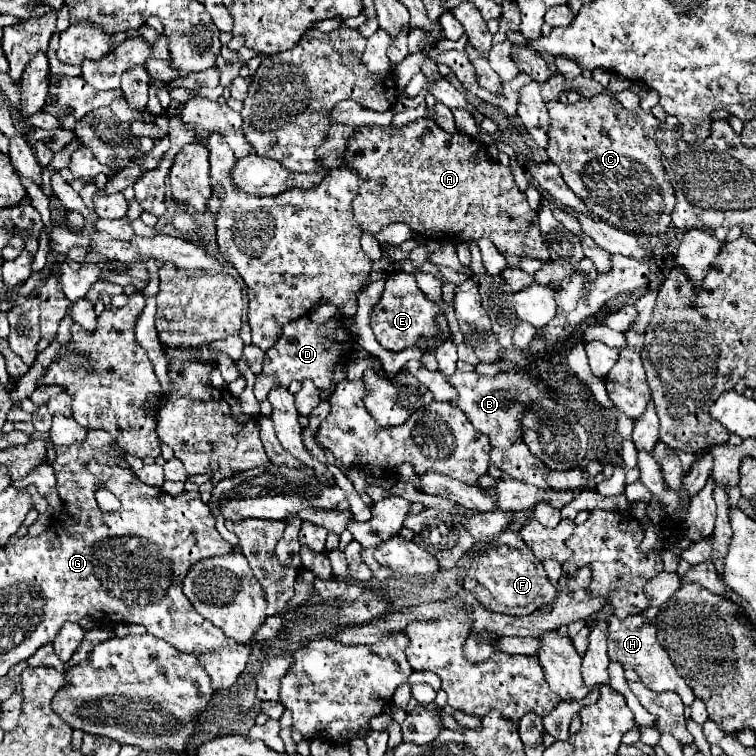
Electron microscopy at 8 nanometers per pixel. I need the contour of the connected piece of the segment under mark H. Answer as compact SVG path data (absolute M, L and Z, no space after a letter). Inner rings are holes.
M612 615L610 623L608 623L606 639L608 639L610 661L620 663L624 669L634 669L648 689L652 689L656 693L674 691L682 697L686 707L690 707L694 703L694 693L690 691L686 681L678 675L674 663L670 661L670 657L666 655L666 651L662 649L662 645L656 639L656 627L652 623L648 623L642 615L632 615L632 617L626 617L622 621Z

